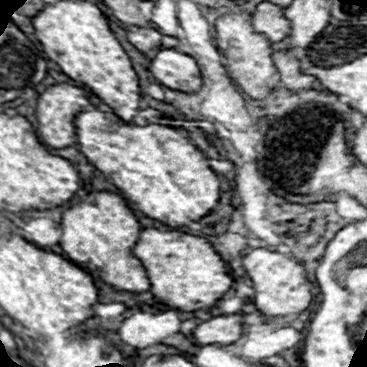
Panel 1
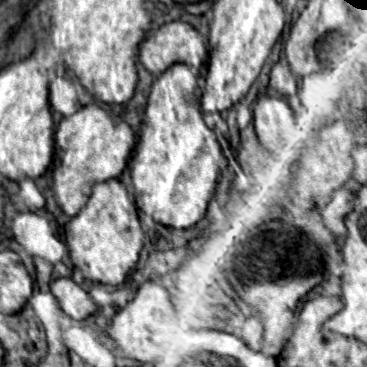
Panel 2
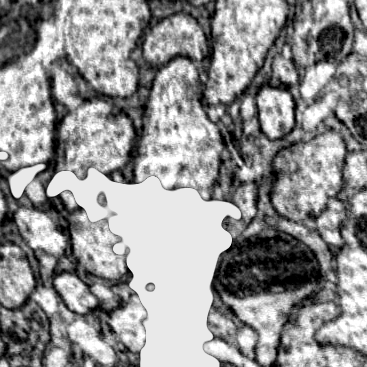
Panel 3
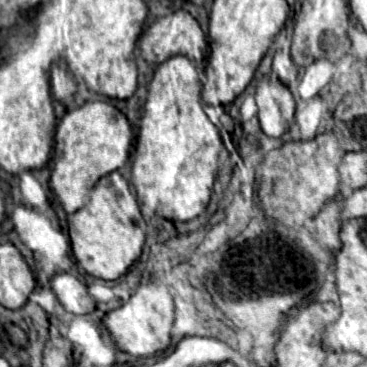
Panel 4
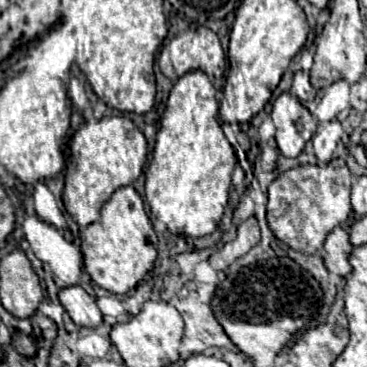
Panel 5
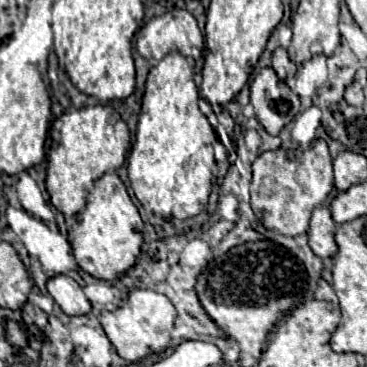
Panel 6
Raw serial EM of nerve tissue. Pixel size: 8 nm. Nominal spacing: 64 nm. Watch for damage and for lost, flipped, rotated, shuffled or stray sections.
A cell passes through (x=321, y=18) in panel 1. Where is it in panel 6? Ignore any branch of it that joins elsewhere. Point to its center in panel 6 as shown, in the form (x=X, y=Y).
(x=362, y=199)

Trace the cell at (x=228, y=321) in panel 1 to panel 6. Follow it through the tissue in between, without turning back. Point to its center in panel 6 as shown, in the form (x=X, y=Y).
(x=71, y=298)

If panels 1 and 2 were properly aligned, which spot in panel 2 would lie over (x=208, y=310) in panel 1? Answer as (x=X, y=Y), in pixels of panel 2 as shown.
(x=85, y=278)

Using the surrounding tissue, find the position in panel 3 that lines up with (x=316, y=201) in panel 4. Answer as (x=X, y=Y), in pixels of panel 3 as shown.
(x=316, y=201)

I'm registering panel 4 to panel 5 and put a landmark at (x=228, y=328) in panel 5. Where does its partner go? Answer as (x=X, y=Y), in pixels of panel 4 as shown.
(x=219, y=310)

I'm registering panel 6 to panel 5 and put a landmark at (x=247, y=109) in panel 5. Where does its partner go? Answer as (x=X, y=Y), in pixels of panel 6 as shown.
(x=228, y=90)

